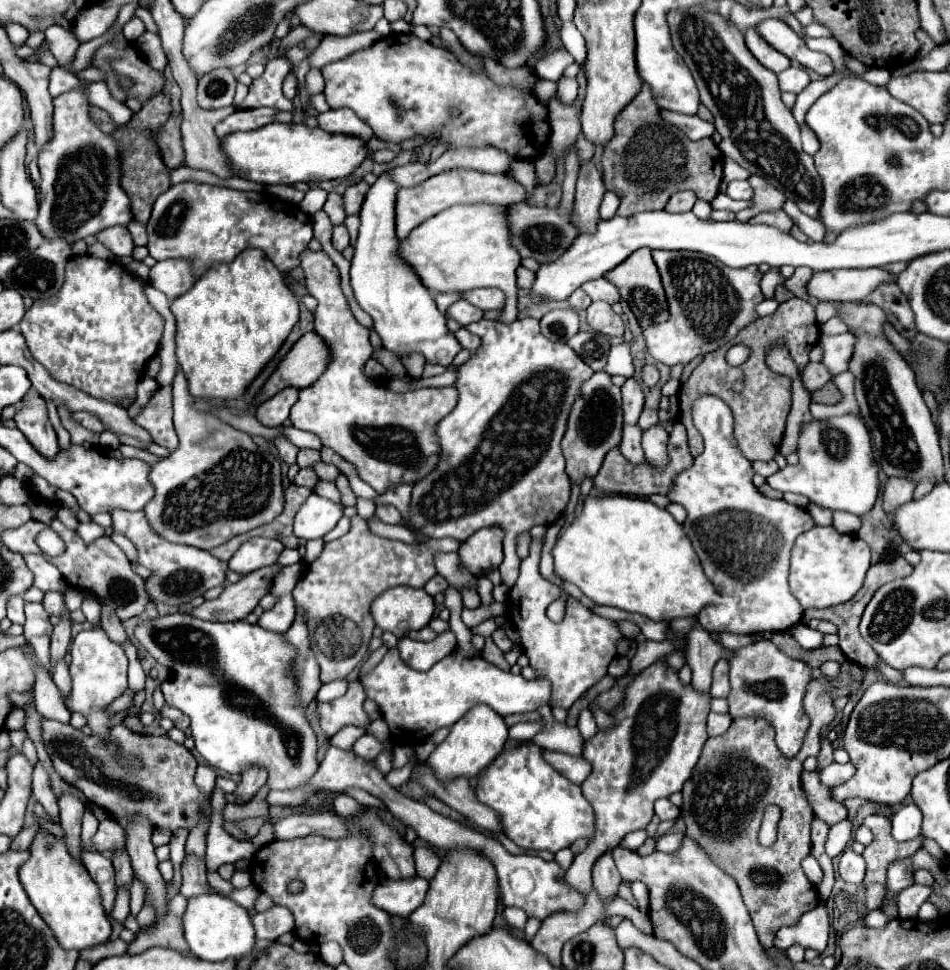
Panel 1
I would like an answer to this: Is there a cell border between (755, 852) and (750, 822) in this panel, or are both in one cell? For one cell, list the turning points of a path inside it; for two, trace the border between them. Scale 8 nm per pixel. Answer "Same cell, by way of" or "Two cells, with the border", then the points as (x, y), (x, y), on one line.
Same cell, by way of (752, 837)

